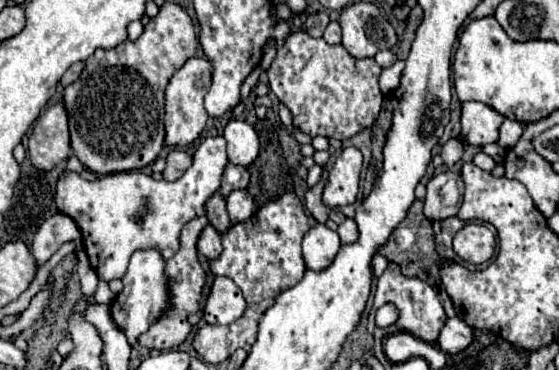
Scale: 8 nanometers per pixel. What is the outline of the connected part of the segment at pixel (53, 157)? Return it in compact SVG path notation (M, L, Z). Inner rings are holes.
M62 101L48 107L36 119L32 133L28 137L28 153L30 153L32 165L40 171L50 171L60 161L72 155L68 117Z

